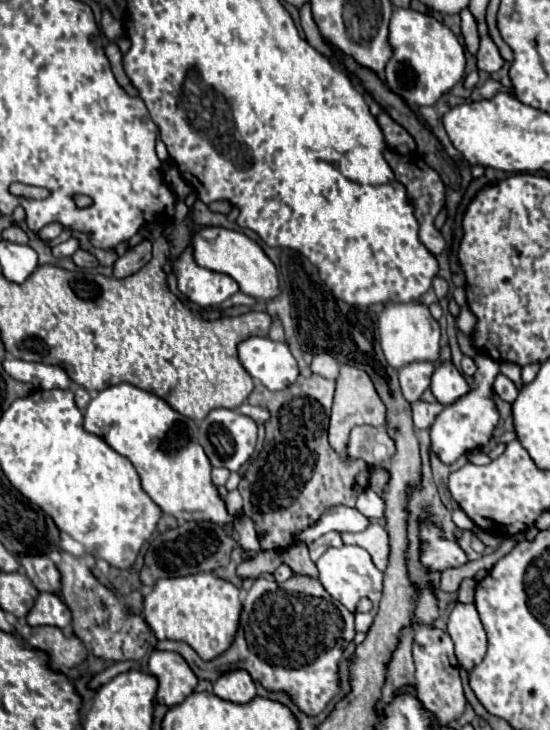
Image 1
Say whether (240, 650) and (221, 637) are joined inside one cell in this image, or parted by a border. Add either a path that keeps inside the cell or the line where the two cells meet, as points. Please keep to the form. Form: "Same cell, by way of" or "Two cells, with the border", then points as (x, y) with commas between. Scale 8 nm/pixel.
Two cells, with the border (158, 640), (173, 640), (187, 643), (201, 659), (205, 661), (216, 659), (229, 649), (237, 634), (243, 608), (241, 591)

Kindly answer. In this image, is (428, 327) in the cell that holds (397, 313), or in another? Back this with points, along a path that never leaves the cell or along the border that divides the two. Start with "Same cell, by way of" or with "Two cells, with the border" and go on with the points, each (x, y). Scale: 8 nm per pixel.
Same cell, by way of (416, 335)

